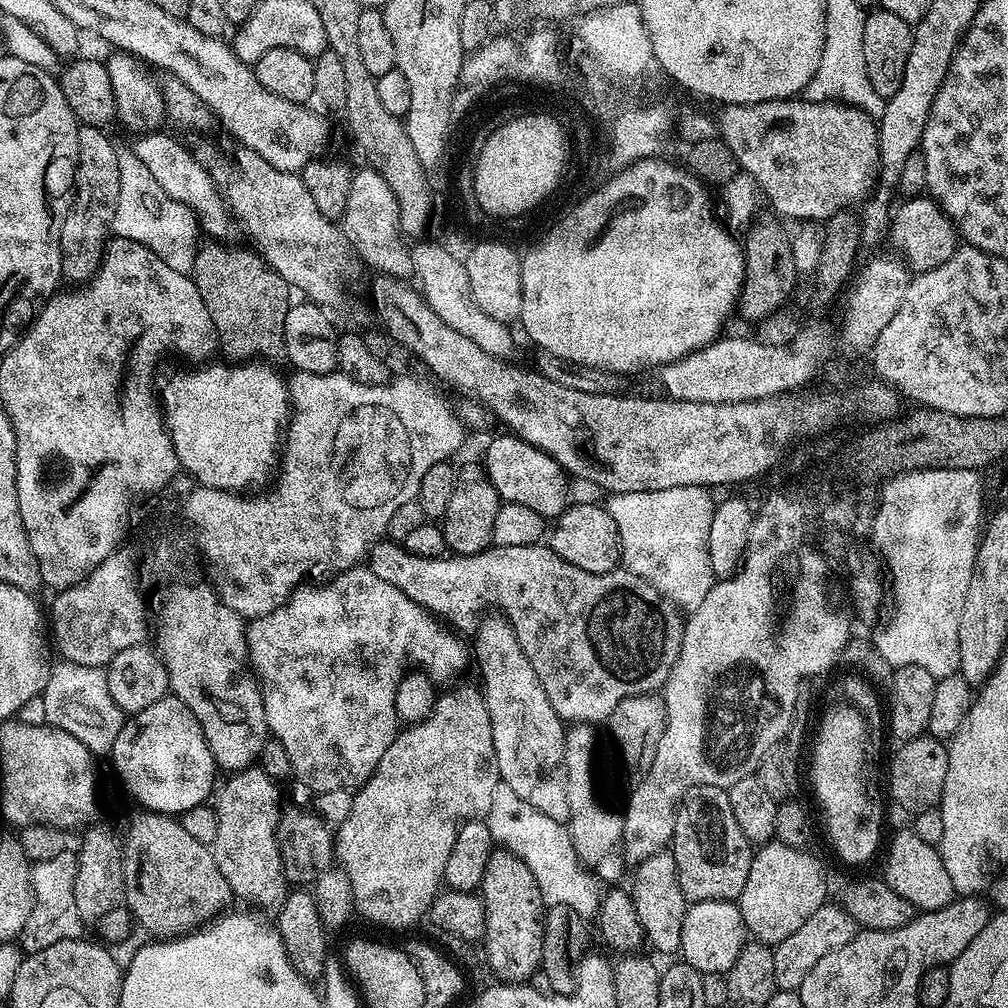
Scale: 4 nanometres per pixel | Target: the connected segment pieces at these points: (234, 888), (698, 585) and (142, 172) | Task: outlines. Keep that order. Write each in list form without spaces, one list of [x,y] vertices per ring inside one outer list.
[[[259,766],[243,768],[225,780],[228,781],[225,784],[223,781],[214,792],[217,834],[210,845],[214,862],[218,862],[222,878],[230,882],[230,890],[237,901],[245,900],[256,908],[265,908],[269,914],[275,913],[284,905],[290,891],[276,841],[276,823],[282,811],[281,785],[271,780]]]
[[[671,488],[653,492],[622,492],[607,501],[608,512],[620,531],[620,559],[629,572],[638,574],[654,590],[658,590],[680,610],[691,610],[702,606],[706,594],[710,594],[714,577],[710,566],[710,522],[714,518],[714,500],[708,497],[709,489]]]
[[[136,160],[134,166],[136,168],[124,166],[120,169],[118,206],[114,210],[112,232],[134,242],[142,242],[142,246],[154,250],[154,254],[158,254],[158,258],[162,258],[166,266],[179,272],[191,273],[198,251],[198,225],[195,214],[182,202],[170,198],[170,194],[166,194],[162,186],[158,186],[154,174],[146,170],[146,162]]]

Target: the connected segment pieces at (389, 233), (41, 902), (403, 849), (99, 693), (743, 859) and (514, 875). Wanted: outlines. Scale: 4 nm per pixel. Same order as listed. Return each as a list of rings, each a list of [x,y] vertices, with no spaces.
[[[364,166],[361,172],[353,171],[350,198],[346,198],[346,210],[342,217],[342,231],[353,253],[370,267],[377,268],[377,273],[403,280],[413,275],[411,247],[400,231],[398,198],[394,198],[394,190],[386,186],[386,178],[370,166]]]
[[[69,850],[54,854],[49,860],[37,860],[32,864],[32,909],[26,926],[18,937],[18,944],[25,953],[31,954],[54,942],[79,940],[85,935],[86,925],[78,914],[74,903],[74,874],[76,873],[76,852]]]
[[[479,687],[456,688],[453,692],[446,693],[445,696],[443,693],[437,699],[430,718],[417,724],[409,724],[403,730],[397,731],[394,742],[390,742],[386,754],[382,754],[382,762],[378,762],[374,774],[352,796],[350,810],[334,832],[334,856],[339,867],[344,869],[346,878],[350,878],[355,911],[359,915],[361,912],[366,919],[373,920],[374,923],[381,924],[384,928],[408,928],[411,924],[418,923],[423,916],[425,919],[426,913],[432,907],[432,900],[441,891],[446,858],[450,858],[450,850],[454,850],[454,842],[458,838],[461,824],[465,820],[480,818],[487,813],[496,793],[496,787],[501,783],[498,758],[494,754],[494,734],[490,730],[490,714],[484,701],[483,691]]]
[[[65,659],[53,663],[52,673],[42,693],[43,700],[43,719],[53,728],[74,734],[74,738],[78,738],[78,742],[82,742],[82,746],[89,748],[93,754],[111,753],[124,725],[126,713],[117,706],[114,698],[110,698],[108,673],[104,668],[78,666]]]
[[[719,783],[690,786],[680,795],[672,818],[670,851],[676,863],[678,886],[682,886],[685,900],[689,902],[739,901],[742,886],[746,886],[746,874],[750,874],[750,862],[754,848],[749,844],[746,834],[742,834],[742,829],[734,819],[734,810],[730,810],[728,793],[720,787]]]
[[[497,847],[486,862],[486,874],[478,889],[486,910],[482,937],[488,968],[500,982],[528,982],[541,971],[542,942],[546,905],[530,866],[507,848]]]

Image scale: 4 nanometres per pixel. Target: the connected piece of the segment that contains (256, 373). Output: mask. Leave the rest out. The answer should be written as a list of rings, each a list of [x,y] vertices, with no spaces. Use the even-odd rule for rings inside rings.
[[[217,362],[209,363],[207,366],[200,366],[197,372],[188,372],[185,376],[176,376],[164,388],[164,396],[162,392],[162,411],[166,421],[166,427],[172,445],[176,451],[176,463],[181,469],[184,468],[190,475],[196,479],[195,483],[200,486],[207,486],[209,488],[226,488],[229,490],[239,489],[239,484],[243,480],[252,480],[268,463],[273,460],[278,452],[278,436],[276,440],[276,420],[281,422],[287,421],[290,416],[290,401],[288,399],[288,385],[285,377],[280,377],[275,372],[275,367],[269,366],[264,362]]]

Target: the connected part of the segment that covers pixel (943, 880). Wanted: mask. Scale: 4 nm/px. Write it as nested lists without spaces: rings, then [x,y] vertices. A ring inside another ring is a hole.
[[[911,830],[896,832],[888,844],[888,857],[884,860],[882,878],[906,902],[910,902],[920,912],[933,912],[950,901],[957,899],[958,893],[954,882],[950,882],[950,874],[946,874],[946,866],[942,866],[937,845],[922,842],[918,834]]]

